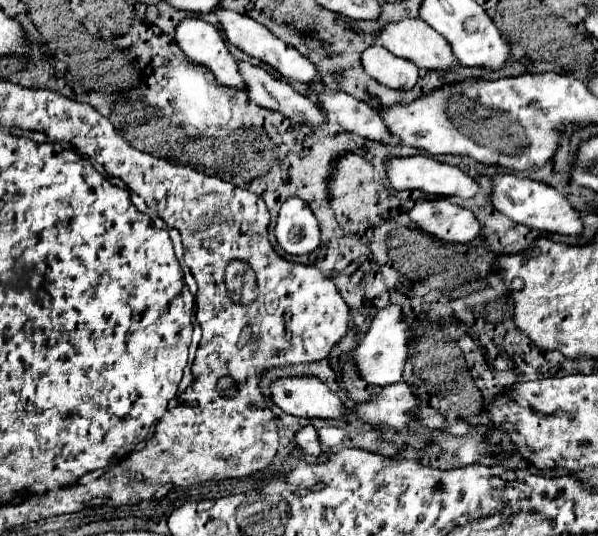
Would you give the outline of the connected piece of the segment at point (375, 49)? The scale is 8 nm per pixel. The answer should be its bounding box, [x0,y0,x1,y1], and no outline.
[361,44,419,88]

